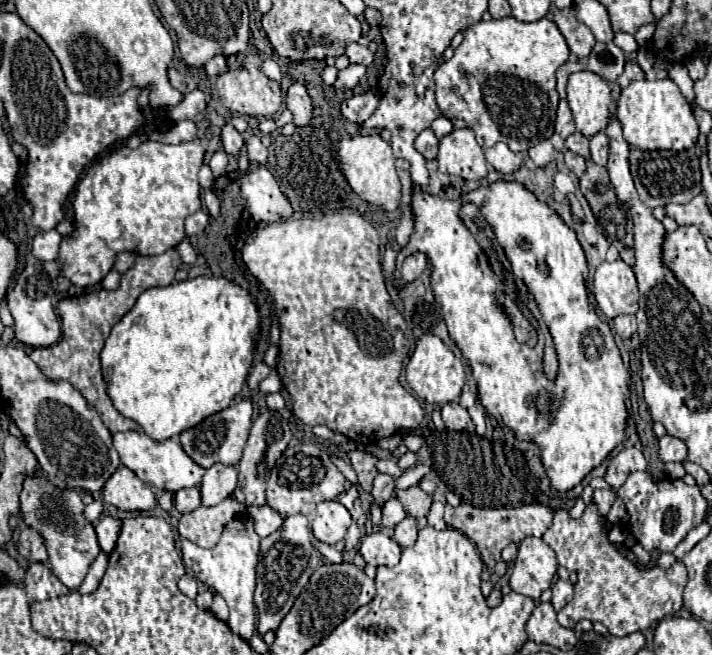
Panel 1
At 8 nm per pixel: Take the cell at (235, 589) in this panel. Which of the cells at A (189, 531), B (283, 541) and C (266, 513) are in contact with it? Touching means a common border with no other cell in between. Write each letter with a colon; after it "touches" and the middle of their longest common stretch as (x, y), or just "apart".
A: touches (219, 537)
B: touches (254, 584)
C: touches (253, 525)

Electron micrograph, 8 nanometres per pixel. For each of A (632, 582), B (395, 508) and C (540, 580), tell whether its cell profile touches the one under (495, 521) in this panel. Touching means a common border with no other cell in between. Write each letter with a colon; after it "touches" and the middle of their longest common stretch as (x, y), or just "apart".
A: touches (550, 526)
B: apart
C: touches (530, 536)

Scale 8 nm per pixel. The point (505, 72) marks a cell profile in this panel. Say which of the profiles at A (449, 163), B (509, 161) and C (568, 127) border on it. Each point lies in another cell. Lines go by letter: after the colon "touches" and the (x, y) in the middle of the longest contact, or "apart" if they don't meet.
A: touches (475, 138)
B: touches (506, 145)
C: touches (556, 115)

